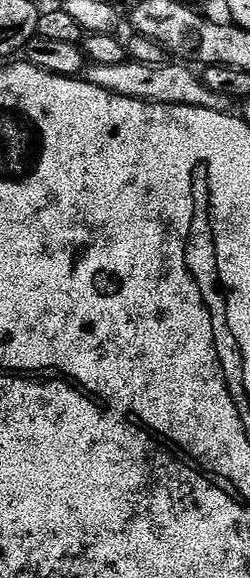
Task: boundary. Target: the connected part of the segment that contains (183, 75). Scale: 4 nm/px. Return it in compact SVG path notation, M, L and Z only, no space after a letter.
M127 61L124 64L87 65L84 71L85 81L96 84L96 88L104 88L113 94L135 98L141 102L159 102L173 106L187 106L188 108L204 108L205 110L229 111L231 99L218 95L203 82L203 79L193 74L191 67L186 64L167 64L164 66L149 66L139 62Z

